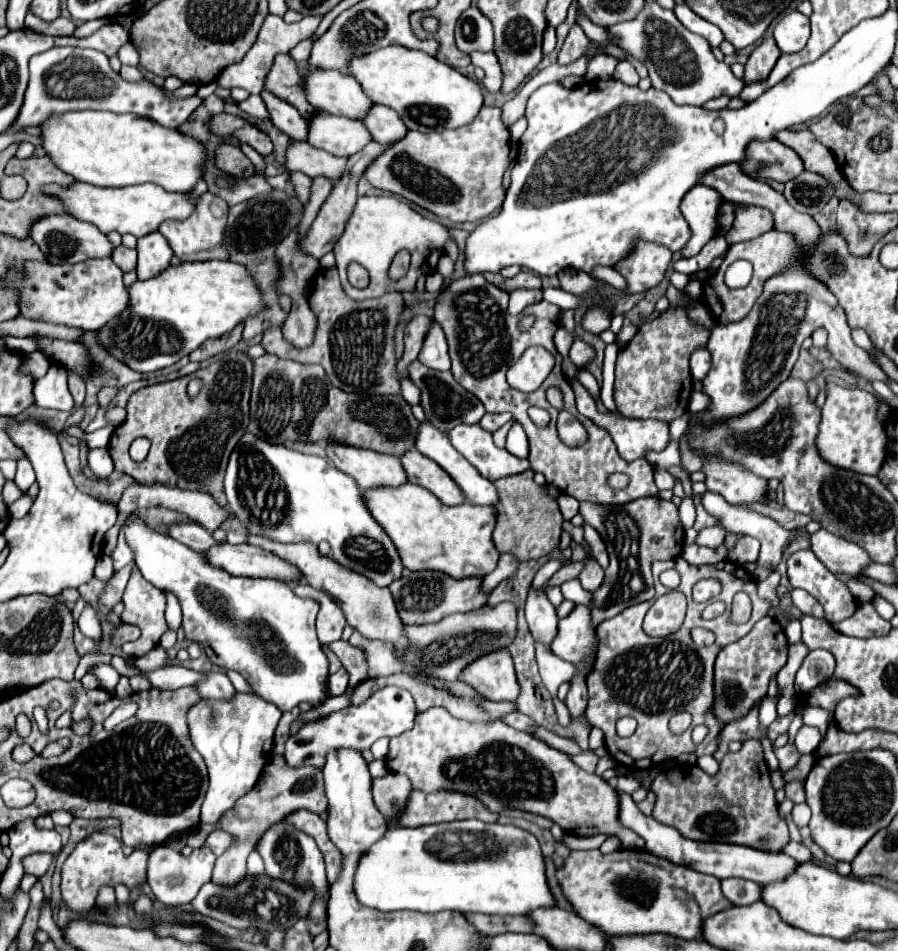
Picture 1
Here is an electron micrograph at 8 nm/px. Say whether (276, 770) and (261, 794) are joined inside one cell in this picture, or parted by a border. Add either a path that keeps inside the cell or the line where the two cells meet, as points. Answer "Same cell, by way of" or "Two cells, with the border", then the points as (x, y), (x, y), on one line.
Same cell, by way of (278, 787)

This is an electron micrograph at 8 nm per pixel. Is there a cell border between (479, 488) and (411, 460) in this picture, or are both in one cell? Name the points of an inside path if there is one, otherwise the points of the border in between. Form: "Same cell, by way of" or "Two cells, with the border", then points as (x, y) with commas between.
Two cells, with the border (414, 447), (422, 455), (435, 461), (452, 477), (467, 502)

